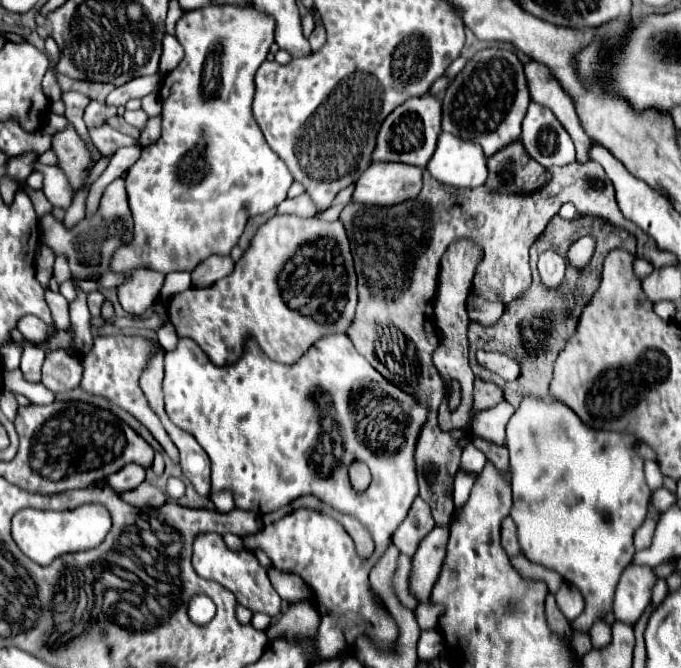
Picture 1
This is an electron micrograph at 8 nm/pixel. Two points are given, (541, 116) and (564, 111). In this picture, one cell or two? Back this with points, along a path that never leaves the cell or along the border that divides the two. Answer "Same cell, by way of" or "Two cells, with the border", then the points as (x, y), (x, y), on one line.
Two cells, with the border (531, 101), (553, 111), (555, 117), (559, 119), (561, 125), (565, 127), (573, 140), (576, 149), (576, 160)

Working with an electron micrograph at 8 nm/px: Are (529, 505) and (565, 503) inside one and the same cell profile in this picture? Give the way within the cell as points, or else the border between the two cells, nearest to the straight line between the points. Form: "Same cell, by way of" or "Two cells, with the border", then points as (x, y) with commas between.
Same cell, by way of (548, 505)

